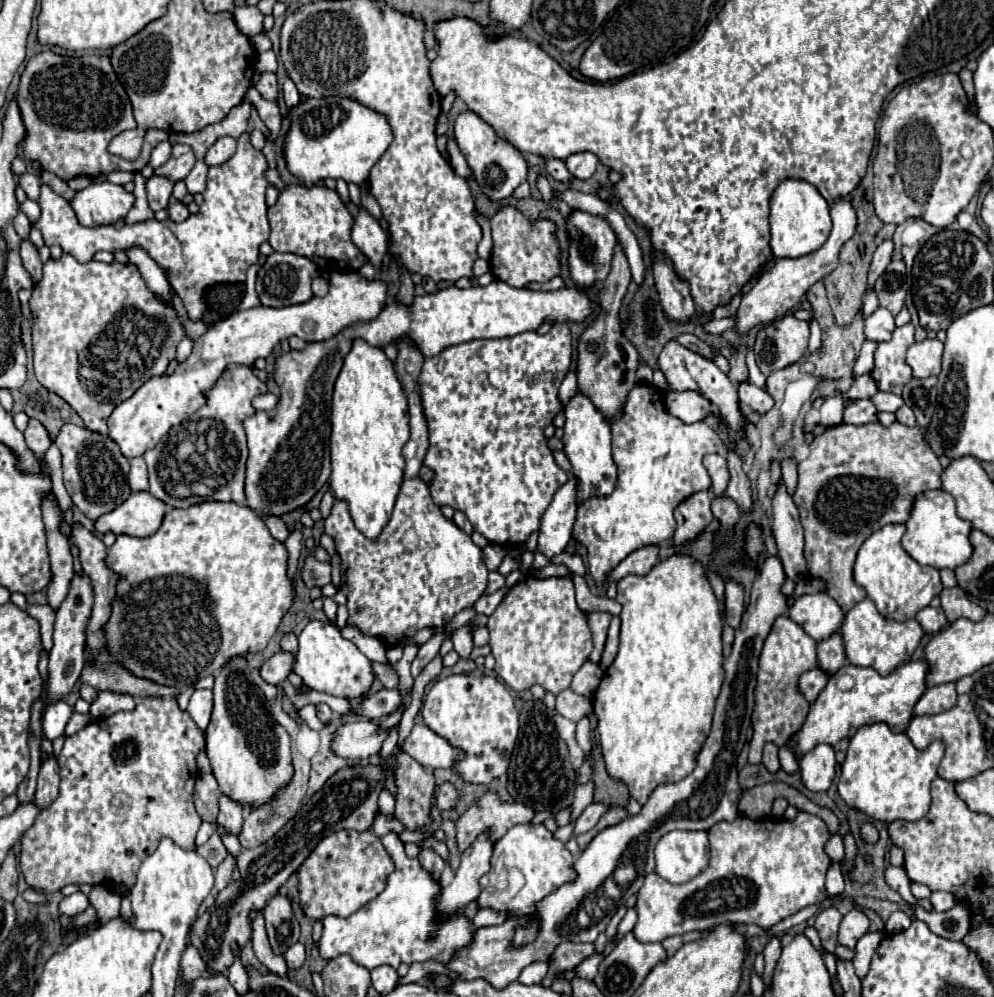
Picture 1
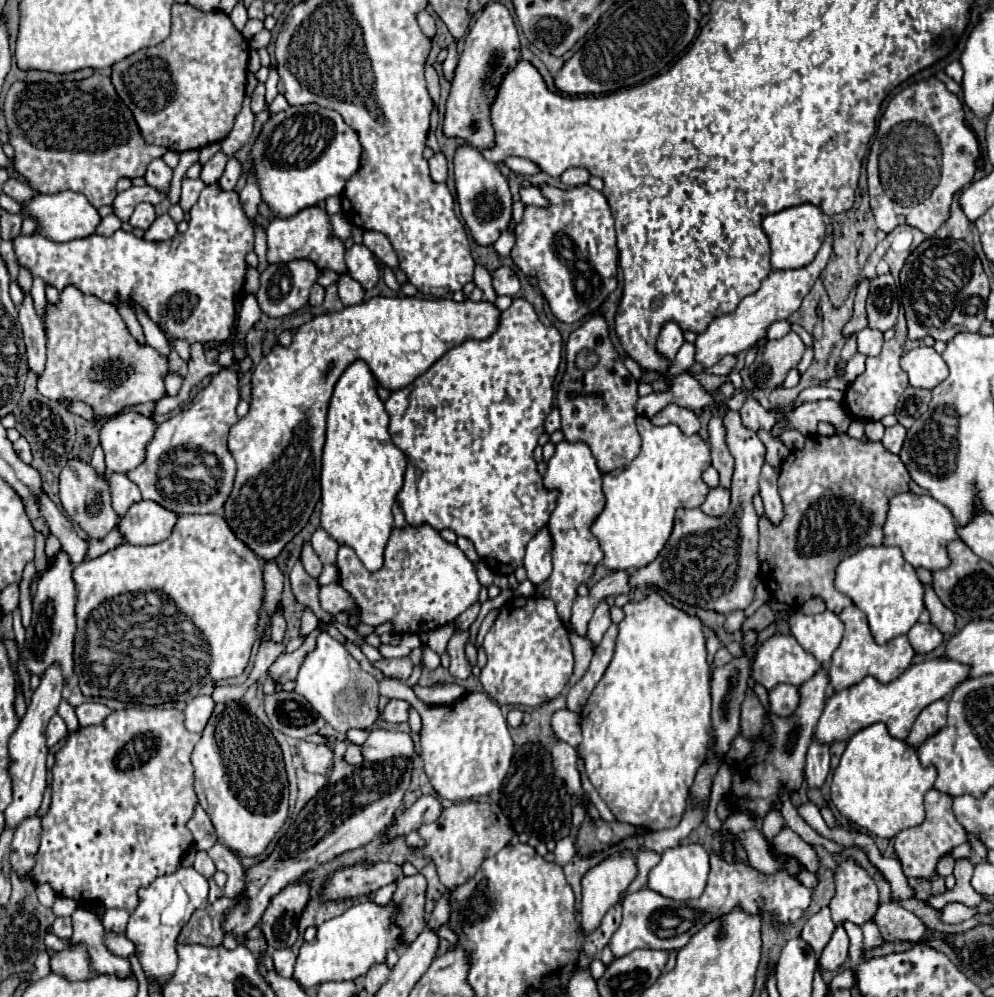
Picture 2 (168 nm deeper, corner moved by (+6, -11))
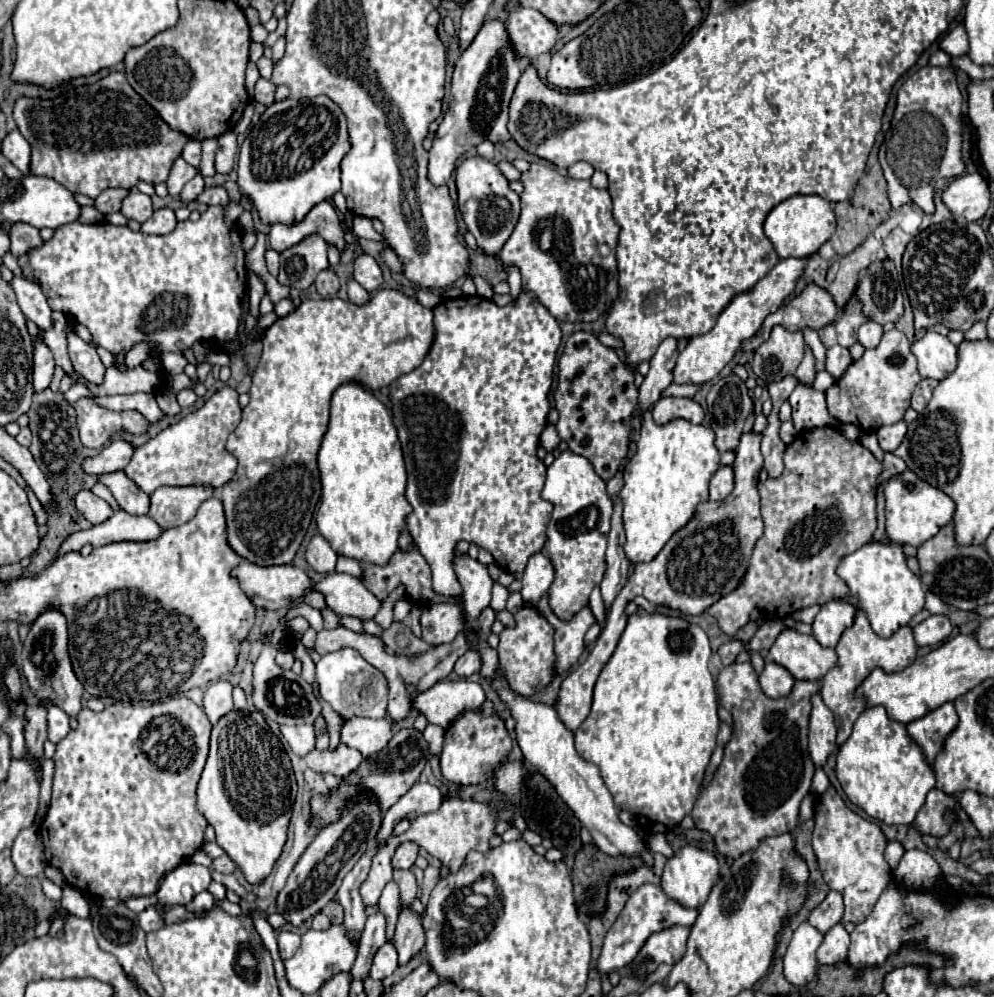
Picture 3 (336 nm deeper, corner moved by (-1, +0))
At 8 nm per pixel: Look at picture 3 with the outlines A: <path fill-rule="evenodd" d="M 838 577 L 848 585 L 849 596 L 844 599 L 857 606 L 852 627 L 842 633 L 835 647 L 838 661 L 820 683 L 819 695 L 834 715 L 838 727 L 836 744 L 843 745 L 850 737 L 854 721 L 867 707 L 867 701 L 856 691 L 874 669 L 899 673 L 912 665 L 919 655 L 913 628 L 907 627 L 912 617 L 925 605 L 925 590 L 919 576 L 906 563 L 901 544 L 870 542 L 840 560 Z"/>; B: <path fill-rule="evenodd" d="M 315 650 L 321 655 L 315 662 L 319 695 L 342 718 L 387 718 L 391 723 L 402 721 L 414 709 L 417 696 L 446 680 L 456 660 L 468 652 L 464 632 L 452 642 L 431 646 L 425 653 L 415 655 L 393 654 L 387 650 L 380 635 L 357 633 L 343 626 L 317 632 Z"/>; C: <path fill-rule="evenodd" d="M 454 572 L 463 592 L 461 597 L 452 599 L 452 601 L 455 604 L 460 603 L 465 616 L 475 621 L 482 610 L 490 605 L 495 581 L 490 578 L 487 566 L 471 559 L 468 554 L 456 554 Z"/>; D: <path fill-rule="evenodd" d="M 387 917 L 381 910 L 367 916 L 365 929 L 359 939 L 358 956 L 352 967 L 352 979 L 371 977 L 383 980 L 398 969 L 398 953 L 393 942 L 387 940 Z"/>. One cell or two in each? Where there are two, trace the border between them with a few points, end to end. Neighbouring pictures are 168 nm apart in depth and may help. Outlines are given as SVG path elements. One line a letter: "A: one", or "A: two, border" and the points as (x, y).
A: two, border (849, 596), (857, 601), (871, 628), (880, 636), (889, 636), (898, 628), (906, 626)
B: two, border (321, 656), (344, 647), (351, 647), (359, 652), (386, 681), (386, 717)
C: one
D: two, border (386, 939), (373, 955), (367, 972), (369, 976)

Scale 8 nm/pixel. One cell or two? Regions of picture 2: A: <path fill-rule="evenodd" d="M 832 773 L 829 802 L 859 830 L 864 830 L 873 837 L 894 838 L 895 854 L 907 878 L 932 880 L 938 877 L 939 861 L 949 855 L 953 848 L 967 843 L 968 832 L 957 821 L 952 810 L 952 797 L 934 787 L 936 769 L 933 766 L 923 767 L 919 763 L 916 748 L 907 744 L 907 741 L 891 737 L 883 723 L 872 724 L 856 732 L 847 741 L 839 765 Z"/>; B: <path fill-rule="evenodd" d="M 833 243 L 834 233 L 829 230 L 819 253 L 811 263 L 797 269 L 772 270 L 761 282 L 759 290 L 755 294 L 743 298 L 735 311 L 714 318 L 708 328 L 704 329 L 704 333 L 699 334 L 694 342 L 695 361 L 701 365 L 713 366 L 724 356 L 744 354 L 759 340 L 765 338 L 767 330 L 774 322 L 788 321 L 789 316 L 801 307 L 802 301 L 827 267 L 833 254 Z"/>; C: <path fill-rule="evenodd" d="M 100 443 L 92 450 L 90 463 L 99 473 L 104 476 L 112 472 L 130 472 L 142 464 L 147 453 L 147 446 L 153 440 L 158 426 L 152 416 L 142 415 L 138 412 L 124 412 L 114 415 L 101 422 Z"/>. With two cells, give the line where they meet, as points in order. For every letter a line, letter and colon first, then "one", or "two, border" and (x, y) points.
A: two, border (933, 787), (923, 796), (923, 821), (919, 825), (901, 829), (893, 837)
B: one
C: two, border (98, 444), (102, 447), (105, 471), (107, 473)

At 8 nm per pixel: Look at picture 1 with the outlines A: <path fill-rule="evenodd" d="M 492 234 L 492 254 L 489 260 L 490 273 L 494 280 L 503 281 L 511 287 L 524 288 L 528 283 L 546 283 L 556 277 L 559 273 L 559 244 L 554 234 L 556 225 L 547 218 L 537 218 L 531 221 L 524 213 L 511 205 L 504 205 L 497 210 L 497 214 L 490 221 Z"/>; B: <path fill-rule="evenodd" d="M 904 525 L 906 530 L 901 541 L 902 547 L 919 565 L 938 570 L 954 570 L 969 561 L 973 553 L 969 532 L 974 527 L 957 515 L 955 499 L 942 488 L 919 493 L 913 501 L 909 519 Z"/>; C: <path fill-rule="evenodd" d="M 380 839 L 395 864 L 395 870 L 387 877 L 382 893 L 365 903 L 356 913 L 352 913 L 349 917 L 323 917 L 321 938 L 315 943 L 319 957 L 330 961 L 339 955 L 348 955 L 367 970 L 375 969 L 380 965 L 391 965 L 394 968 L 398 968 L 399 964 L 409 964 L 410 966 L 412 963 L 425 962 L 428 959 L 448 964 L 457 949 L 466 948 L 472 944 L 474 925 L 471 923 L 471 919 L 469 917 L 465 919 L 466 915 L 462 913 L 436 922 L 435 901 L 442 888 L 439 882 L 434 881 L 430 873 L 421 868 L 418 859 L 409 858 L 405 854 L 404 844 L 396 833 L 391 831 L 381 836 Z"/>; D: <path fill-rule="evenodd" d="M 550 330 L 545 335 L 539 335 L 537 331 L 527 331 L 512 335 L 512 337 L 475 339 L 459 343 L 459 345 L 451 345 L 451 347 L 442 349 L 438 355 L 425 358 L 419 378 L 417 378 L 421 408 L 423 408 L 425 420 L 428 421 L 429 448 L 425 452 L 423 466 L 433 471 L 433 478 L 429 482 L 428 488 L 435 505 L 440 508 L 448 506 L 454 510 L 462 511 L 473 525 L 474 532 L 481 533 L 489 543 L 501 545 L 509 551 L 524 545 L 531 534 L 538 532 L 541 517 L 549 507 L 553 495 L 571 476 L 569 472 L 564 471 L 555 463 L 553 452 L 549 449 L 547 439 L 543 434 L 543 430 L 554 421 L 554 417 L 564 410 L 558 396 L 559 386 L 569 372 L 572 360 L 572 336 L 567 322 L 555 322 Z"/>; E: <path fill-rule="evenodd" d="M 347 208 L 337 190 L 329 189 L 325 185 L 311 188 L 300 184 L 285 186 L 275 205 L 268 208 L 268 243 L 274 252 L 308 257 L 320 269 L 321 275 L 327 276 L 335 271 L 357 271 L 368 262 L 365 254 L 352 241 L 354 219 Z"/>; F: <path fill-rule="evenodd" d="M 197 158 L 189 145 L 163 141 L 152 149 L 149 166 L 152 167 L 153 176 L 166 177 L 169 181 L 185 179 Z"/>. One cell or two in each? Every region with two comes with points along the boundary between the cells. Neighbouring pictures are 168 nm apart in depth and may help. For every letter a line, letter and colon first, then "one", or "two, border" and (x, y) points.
A: one
B: one
C: one
D: one
E: one
F: two, border (171, 145), (169, 157), (154, 170)

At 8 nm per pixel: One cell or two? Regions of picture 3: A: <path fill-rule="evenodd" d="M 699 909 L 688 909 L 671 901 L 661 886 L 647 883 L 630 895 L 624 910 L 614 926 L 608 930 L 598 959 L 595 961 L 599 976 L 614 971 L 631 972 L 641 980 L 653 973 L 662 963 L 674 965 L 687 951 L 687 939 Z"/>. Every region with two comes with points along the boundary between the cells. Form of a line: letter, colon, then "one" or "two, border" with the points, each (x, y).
A: two, border (690, 928), (672, 924), (657, 930), (645, 941), (624, 971)

